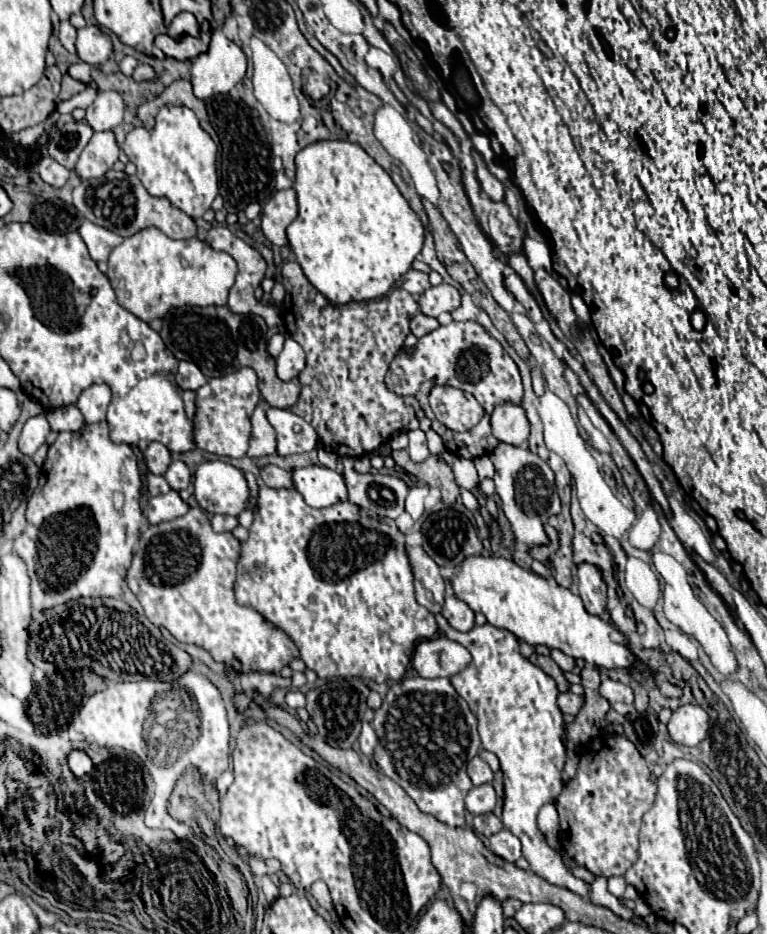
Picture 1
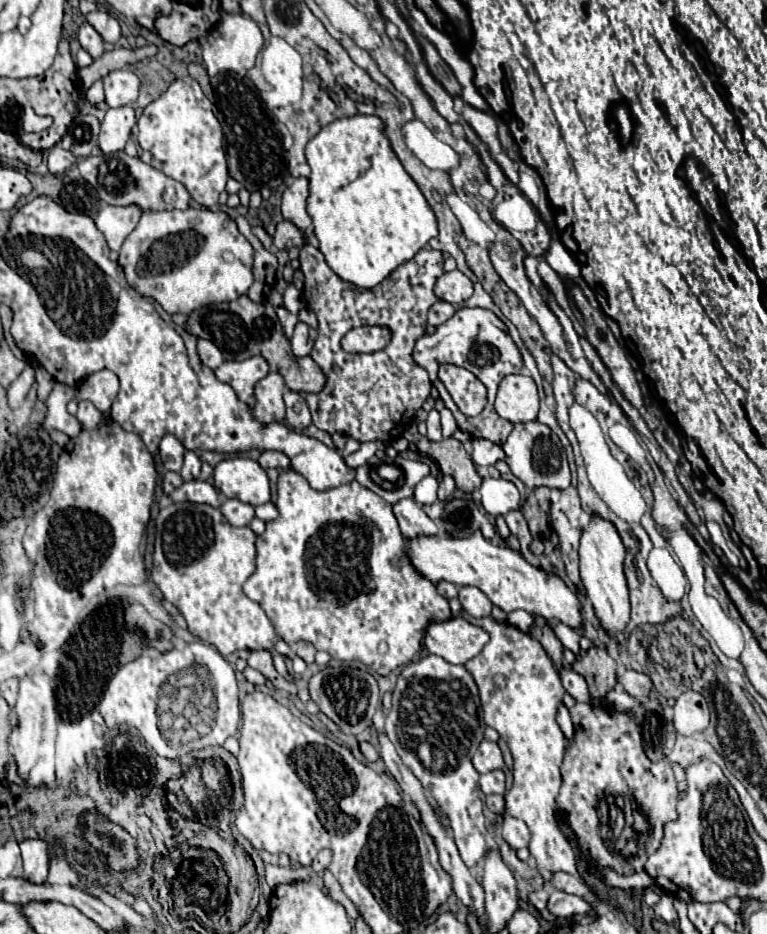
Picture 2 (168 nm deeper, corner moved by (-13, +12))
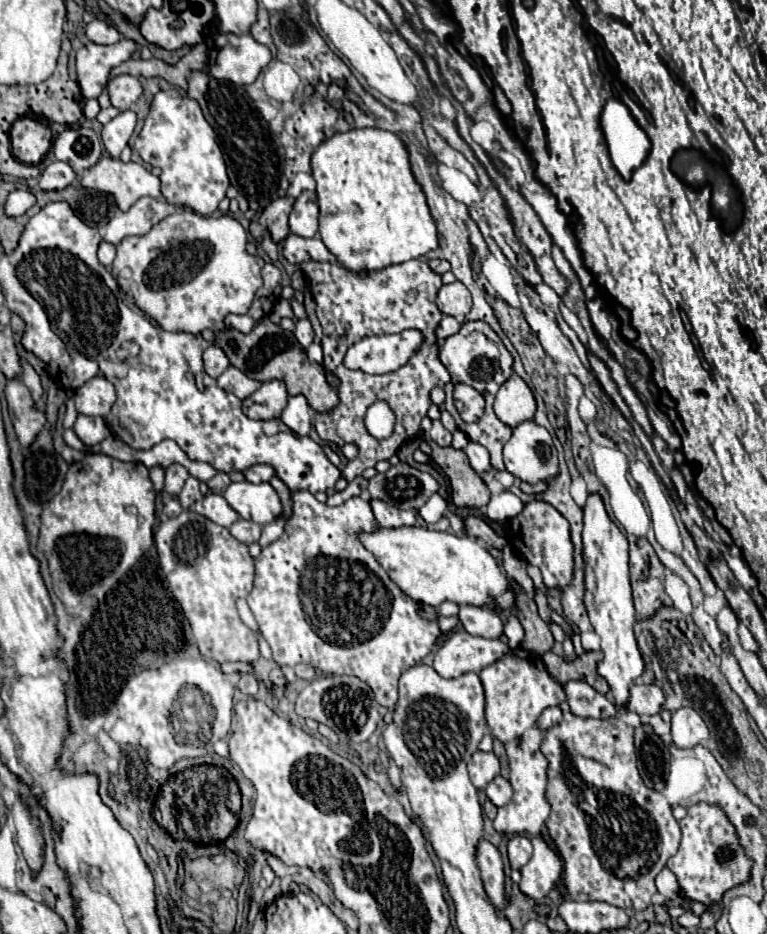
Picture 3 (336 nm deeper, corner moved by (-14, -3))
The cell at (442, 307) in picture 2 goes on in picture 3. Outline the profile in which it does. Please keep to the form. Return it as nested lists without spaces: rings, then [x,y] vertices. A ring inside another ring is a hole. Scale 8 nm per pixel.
[[[444,316],[442,322],[440,322],[438,328],[436,328],[436,338],[442,342],[442,340],[446,340],[448,336],[456,334],[458,330],[460,330],[460,322],[458,322],[456,318],[452,318],[452,316]]]

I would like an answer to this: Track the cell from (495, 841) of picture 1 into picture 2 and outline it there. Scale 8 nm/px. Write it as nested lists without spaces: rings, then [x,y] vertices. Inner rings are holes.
[[[507,815],[503,821],[503,839],[511,845],[511,849],[521,849],[521,847],[527,847],[531,835],[523,821]]]

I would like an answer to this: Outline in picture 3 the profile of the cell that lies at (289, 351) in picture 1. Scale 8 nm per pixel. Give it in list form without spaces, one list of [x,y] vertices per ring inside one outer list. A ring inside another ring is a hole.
[[[298,320],[296,330],[294,330],[294,336],[296,336],[296,340],[300,342],[300,346],[302,346],[304,350],[308,350],[308,346],[310,346],[312,340],[314,340],[314,330],[312,330],[310,322],[308,322],[308,320]]]

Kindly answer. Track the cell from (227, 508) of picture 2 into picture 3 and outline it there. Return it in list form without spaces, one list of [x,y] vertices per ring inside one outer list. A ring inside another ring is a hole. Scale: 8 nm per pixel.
[[[236,520],[230,528],[230,534],[236,538],[236,540],[240,540],[240,542],[244,542],[244,544],[252,544],[252,542],[258,542],[258,538],[260,538],[260,526],[256,524],[256,522],[252,522],[252,520]]]

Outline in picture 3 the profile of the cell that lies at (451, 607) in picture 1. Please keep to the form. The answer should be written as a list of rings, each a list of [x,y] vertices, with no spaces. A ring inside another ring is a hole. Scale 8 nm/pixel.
[[[460,606],[460,622],[472,636],[482,638],[498,638],[502,634],[502,620],[494,612],[486,612],[486,608],[474,608],[474,606]]]

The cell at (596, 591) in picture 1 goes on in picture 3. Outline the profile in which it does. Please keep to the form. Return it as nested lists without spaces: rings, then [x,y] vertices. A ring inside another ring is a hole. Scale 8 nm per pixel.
[[[588,496],[584,506],[584,606],[588,618],[602,640],[604,660],[598,664],[598,674],[608,680],[610,690],[620,706],[628,700],[628,686],[642,676],[644,660],[634,640],[634,604],[628,580],[628,540],[618,526],[608,518],[600,496]]]

